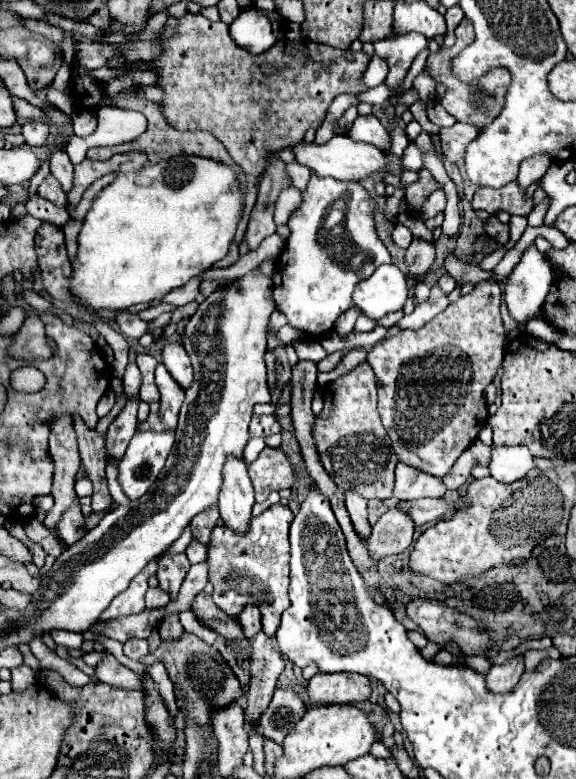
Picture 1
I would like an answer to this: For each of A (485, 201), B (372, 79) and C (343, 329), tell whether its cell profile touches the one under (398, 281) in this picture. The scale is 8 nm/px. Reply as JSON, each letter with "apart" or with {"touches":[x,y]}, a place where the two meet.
{"A":"apart","B":"apart","C":{"touches":[357,309]}}

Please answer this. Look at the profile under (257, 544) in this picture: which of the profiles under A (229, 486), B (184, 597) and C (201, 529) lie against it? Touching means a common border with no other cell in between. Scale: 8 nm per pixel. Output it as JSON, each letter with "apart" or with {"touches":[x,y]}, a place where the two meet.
{"A":{"touches":[238,531]},"B":{"touches":[208,570]},"C":{"touches":[210,534]}}

